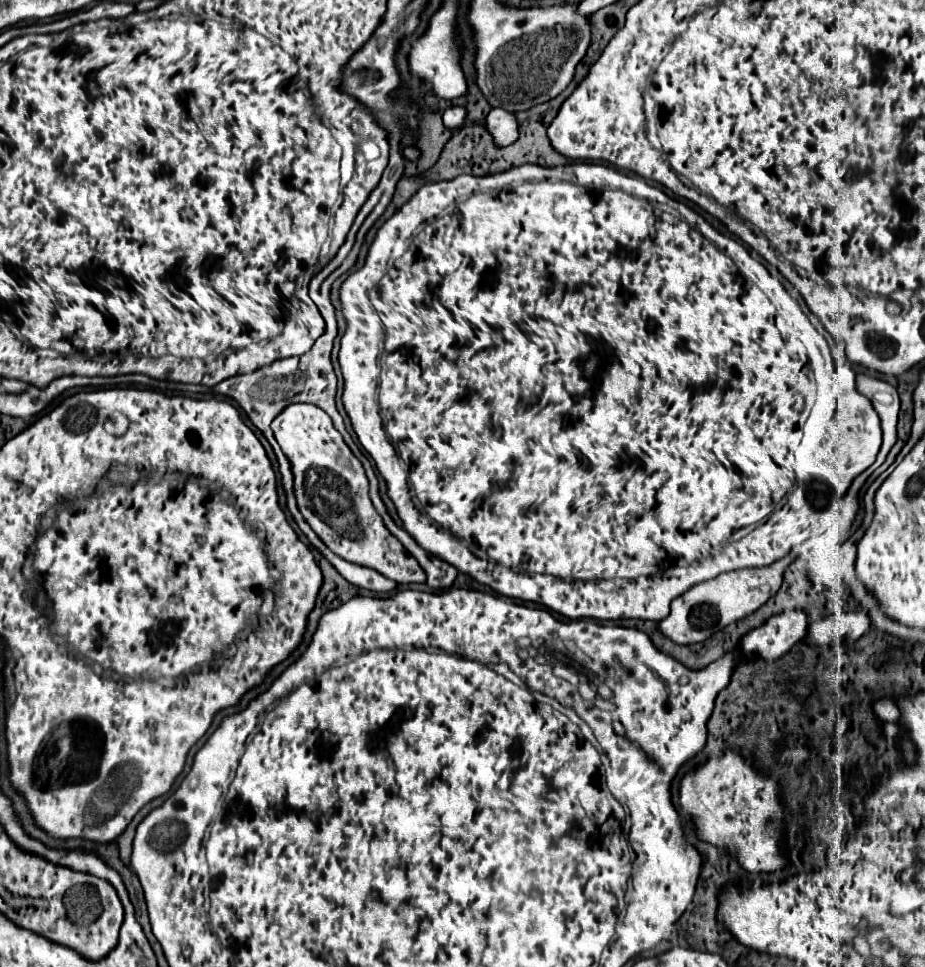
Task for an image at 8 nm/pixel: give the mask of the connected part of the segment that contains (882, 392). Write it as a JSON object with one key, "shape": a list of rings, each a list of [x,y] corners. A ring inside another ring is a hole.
{"shape":[[[867,374],[857,376],[857,390],[871,400],[873,408],[877,410],[877,414],[881,418],[883,444],[881,444],[879,452],[889,452],[897,440],[897,414],[899,414],[897,390],[891,384],[883,382],[879,378],[871,378]]]}

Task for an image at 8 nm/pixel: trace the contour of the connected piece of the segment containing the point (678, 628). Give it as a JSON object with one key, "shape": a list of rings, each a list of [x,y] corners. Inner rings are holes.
{"shape":[[[793,554],[773,562],[769,568],[743,568],[741,572],[723,572],[721,576],[689,588],[671,602],[671,614],[659,622],[661,632],[675,644],[695,644],[723,630],[727,624],[745,618],[763,606],[781,586],[785,568],[795,560]]]}

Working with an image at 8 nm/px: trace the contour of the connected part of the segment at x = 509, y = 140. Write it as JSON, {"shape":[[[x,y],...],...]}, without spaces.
{"shape":[[[493,108],[485,118],[485,128],[497,146],[509,146],[517,140],[517,118],[503,108]]]}

